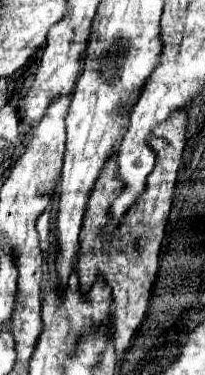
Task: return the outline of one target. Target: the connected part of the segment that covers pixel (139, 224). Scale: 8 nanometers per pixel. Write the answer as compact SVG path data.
M173 111L169 119L163 125L157 125L151 135L149 135L149 147L155 151L157 161L153 173L147 177L145 191L141 197L127 209L125 217L117 221L117 225L109 225L111 219L111 203L121 193L123 181L117 175L117 163L115 159L109 159L105 167L101 169L101 177L97 177L93 185L93 195L89 195L87 201L87 211L83 217L83 227L81 227L81 249L79 249L79 261L77 261L77 273L81 281L81 289L87 291L97 275L103 275L113 289L113 341L115 341L115 353L117 357L123 355L123 351L129 347L133 333L141 325L149 297L151 297L151 287L157 275L159 267L159 249L161 241L165 237L165 225L171 209L171 195L175 189L175 179L177 171L181 165L181 155L183 147L187 141L187 121L189 115L187 111Z

